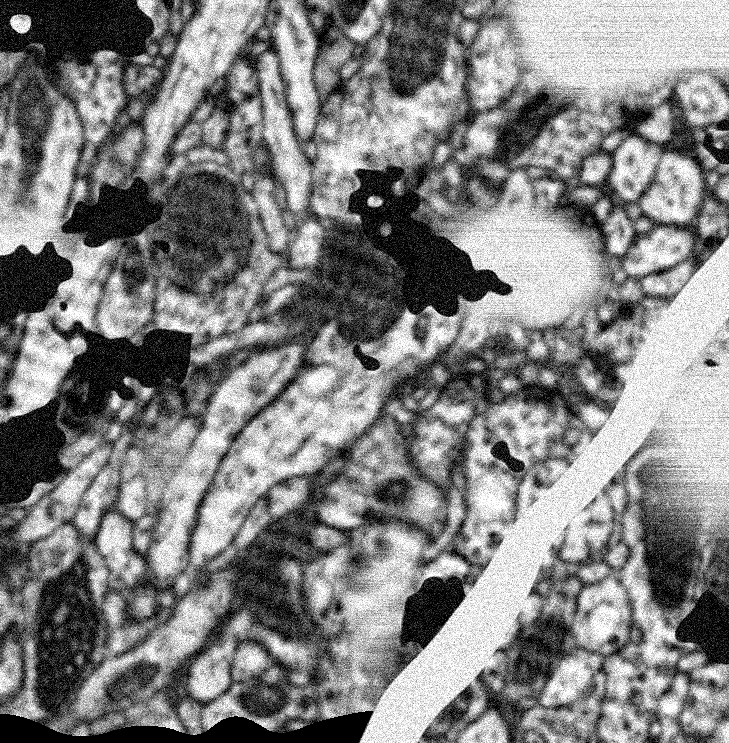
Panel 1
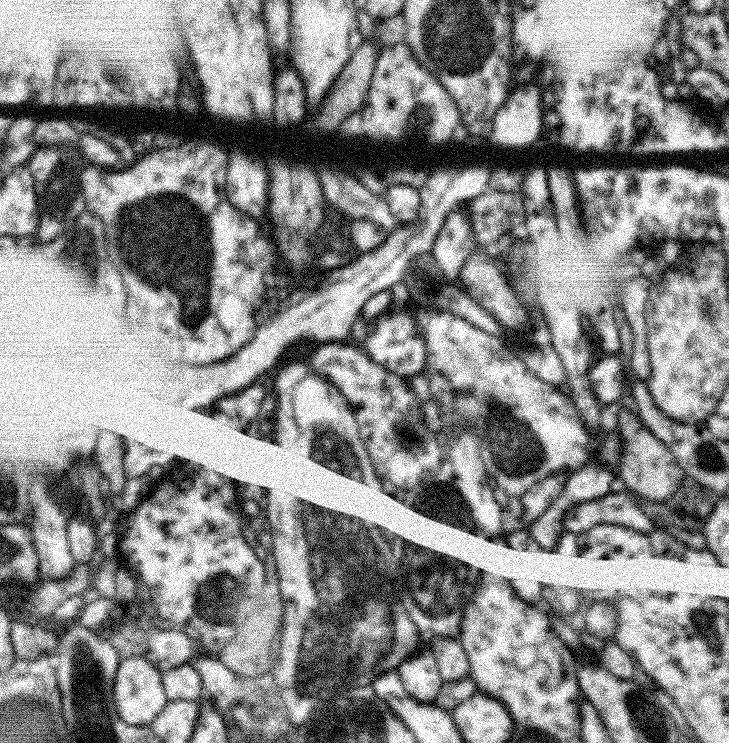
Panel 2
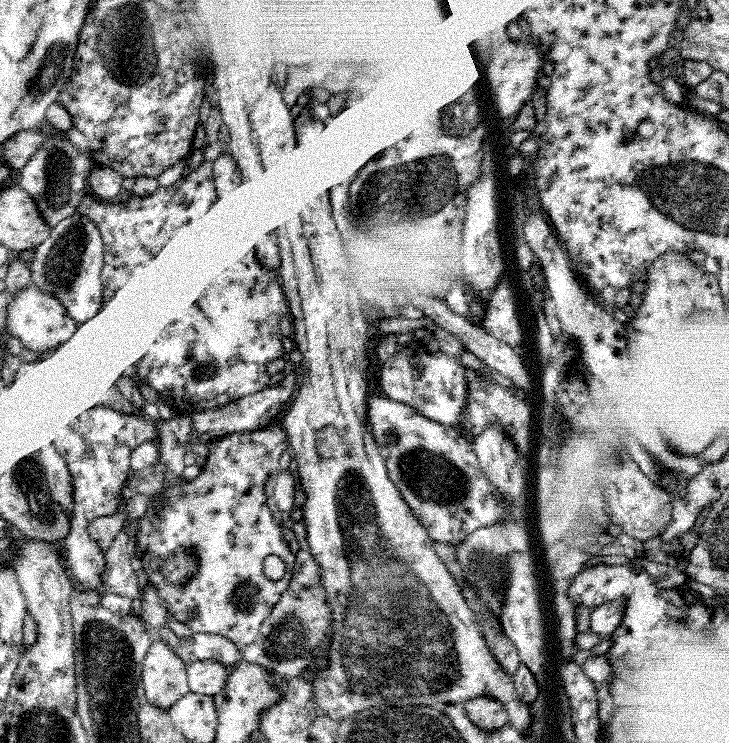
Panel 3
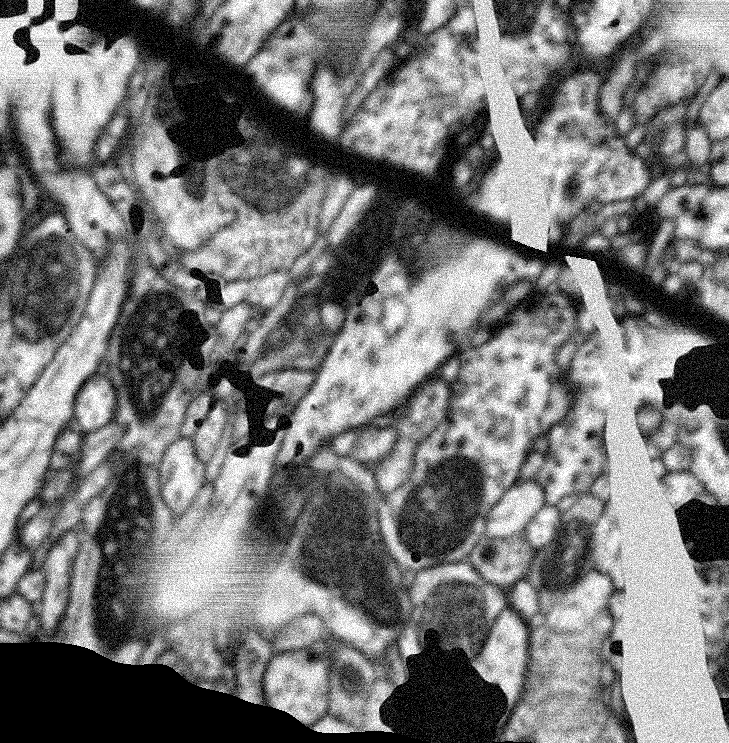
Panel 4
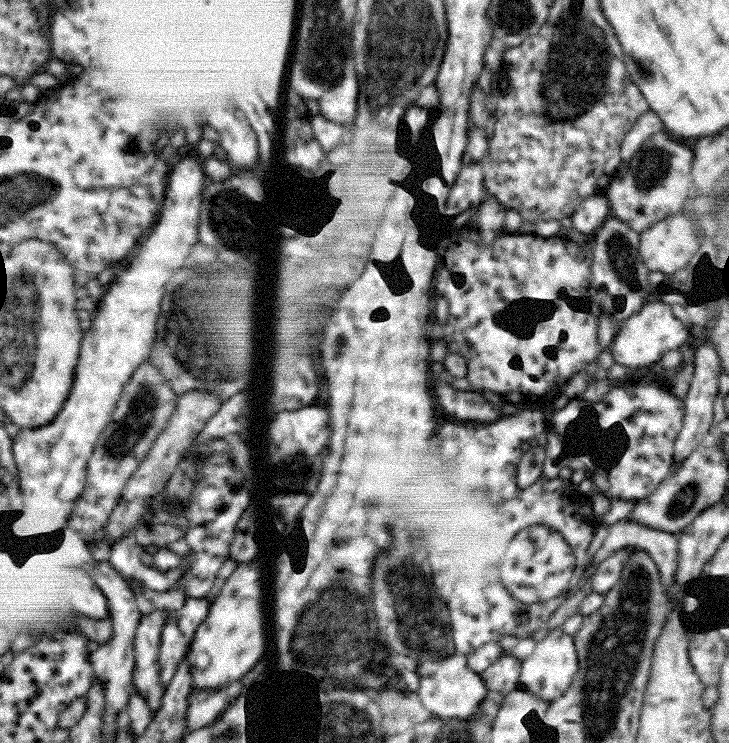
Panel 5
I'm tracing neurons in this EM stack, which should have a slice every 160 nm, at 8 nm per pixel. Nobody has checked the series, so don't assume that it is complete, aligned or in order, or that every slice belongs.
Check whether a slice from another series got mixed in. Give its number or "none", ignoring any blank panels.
none

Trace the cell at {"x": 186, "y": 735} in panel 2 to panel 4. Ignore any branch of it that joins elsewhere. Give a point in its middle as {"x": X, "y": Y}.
{"x": 591, "y": 594}

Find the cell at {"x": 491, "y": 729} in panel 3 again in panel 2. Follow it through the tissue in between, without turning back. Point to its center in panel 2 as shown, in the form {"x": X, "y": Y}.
{"x": 421, "y": 676}

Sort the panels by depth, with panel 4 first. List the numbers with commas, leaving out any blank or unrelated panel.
4, 1, 5, 3, 2

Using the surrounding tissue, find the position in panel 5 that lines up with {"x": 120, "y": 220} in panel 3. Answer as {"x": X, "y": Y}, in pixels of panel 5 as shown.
{"x": 574, "y": 251}

